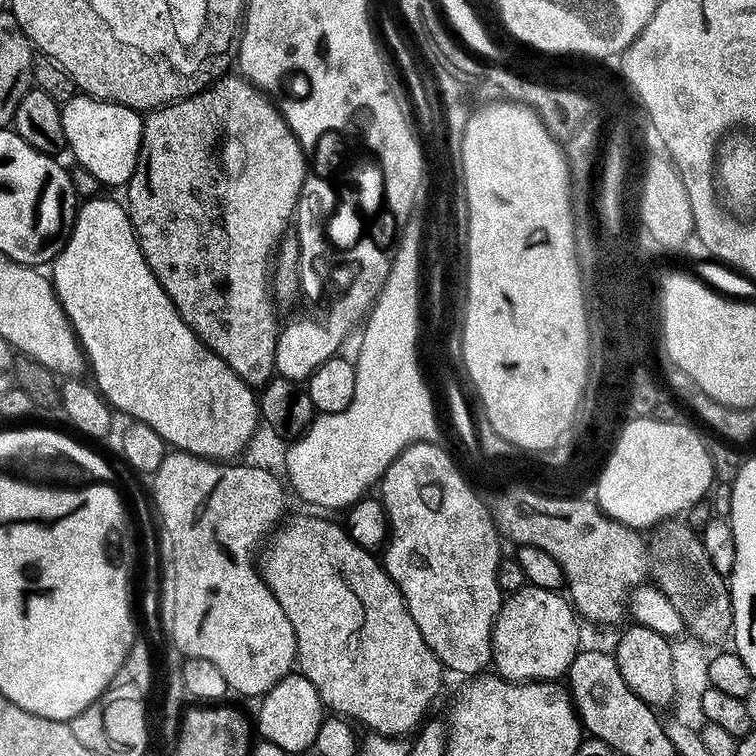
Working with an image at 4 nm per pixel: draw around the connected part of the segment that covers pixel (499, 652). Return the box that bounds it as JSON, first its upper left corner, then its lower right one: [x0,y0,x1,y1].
[492,584,581,682]

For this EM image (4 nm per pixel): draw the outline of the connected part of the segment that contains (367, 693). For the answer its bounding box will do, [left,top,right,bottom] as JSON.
[258,516,446,738]

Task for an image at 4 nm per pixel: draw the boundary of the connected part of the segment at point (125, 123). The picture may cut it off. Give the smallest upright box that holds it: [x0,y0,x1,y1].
[60,94,144,185]

